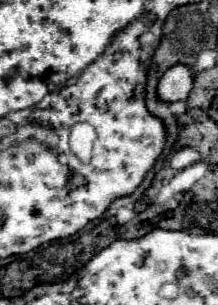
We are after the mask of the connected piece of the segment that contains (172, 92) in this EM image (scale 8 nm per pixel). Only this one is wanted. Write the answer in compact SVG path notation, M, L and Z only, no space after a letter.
M171 66L159 80L157 94L165 102L177 102L189 96L193 88L193 70L189 66Z

